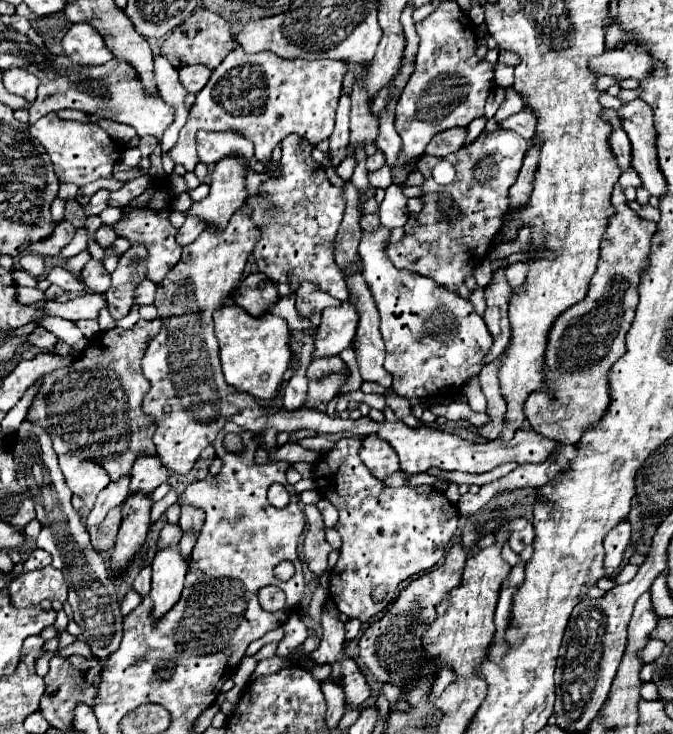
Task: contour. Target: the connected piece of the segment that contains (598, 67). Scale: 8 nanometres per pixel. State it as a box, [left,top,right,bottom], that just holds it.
[588,47,650,81]

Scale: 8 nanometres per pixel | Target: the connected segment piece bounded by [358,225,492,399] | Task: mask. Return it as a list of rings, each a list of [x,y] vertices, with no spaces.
[[[380,225],[372,233],[362,233],[358,253],[364,261],[364,279],[376,299],[376,307],[380,311],[380,333],[386,343],[386,361],[384,369],[392,373],[394,383],[392,389],[396,395],[404,399],[426,399],[426,397],[454,397],[462,391],[464,381],[476,377],[482,369],[482,359],[492,345],[492,337],[486,329],[484,319],[474,311],[474,305],[460,297],[454,291],[448,291],[442,285],[436,285],[432,279],[422,277],[418,273],[396,269],[386,255],[386,247],[390,243],[392,229]]]

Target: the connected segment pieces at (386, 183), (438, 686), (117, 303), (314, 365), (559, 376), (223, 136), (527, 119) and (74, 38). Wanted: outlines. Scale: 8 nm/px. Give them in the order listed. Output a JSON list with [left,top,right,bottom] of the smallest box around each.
[[368,165,392,189],[430,669,454,699],[106,247,146,321],[308,357,348,379],[524,183,656,445],[196,131,252,167],[500,109,536,141],[62,23,114,65]]

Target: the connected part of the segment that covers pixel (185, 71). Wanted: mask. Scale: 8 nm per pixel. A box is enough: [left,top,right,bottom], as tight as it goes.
[180,65,212,93]

